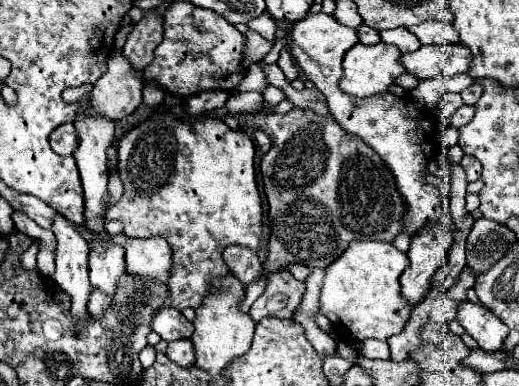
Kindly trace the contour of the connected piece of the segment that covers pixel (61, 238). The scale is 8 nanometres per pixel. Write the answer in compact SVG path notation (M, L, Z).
M57 216L57 224L53 226L53 234L55 234L55 274L53 280L57 282L57 286L67 292L71 296L71 314L77 322L83 322L85 318L89 318L89 296L93 292L91 284L89 284L89 246L85 244L85 240L79 236L79 232L75 230L75 224L69 222L63 216Z

